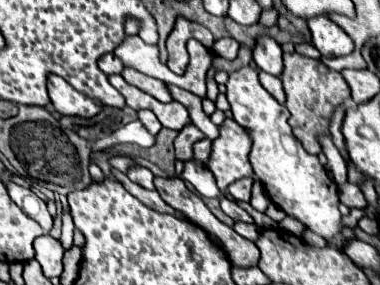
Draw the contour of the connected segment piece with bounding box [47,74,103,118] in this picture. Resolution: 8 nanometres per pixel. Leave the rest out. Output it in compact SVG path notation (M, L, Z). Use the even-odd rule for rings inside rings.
M51 74L49 82L47 82L47 88L49 88L51 104L53 104L55 112L59 112L61 116L93 118L103 110L103 104L99 100L93 100L89 96L79 94L61 76Z

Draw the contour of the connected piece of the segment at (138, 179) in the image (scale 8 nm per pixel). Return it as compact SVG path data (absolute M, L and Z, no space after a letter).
M143 166L131 168L129 170L129 180L139 184L139 186L143 186L143 188L147 188L147 190L153 190L153 174Z

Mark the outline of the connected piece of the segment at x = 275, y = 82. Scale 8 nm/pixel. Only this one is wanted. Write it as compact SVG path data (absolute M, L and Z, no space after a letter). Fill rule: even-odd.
M259 71L258 78L259 82L263 84L263 88L265 88L269 94L273 94L279 104L285 104L285 92L283 92L283 86L281 86L279 77ZM263 76L265 76L265 78L263 78Z

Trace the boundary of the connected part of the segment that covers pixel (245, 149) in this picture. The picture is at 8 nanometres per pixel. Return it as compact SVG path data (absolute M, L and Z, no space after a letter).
M227 118L219 132L219 138L213 140L209 170L217 178L221 196L225 196L225 190L231 182L253 174L253 168L247 160L251 150L251 138L247 130L241 128L233 118Z

